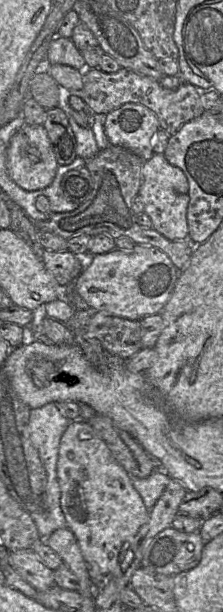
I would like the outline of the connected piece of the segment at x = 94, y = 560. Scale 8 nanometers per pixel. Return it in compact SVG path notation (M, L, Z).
M70 422L60 442L57 475L67 527L75 534L86 563L95 564L107 577L122 577L121 548L148 522L150 510L88 422Z

